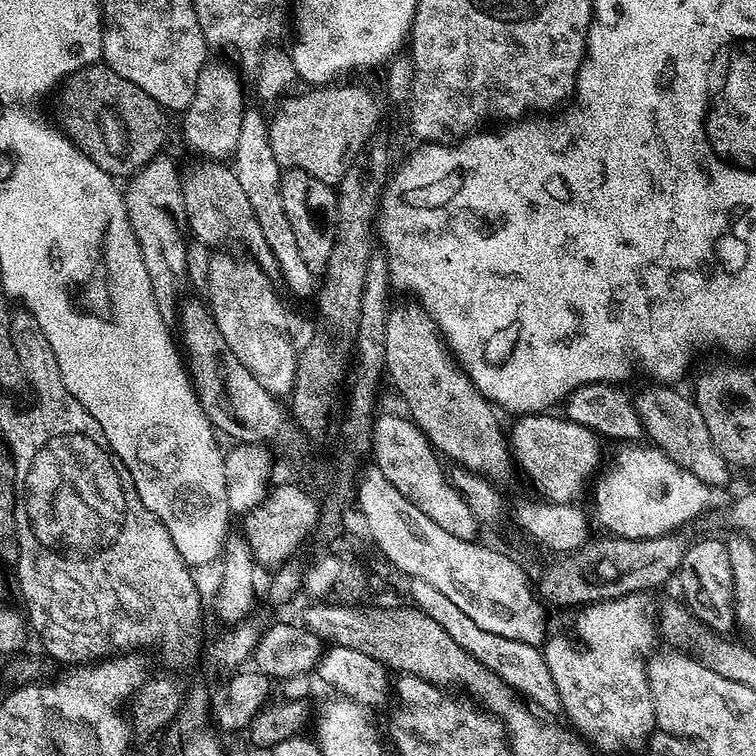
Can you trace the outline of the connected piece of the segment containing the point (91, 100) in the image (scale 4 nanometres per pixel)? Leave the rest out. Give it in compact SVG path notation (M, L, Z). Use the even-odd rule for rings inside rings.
M101 62L68 77L62 91L59 123L63 132L113 178L131 178L161 155L169 117L142 86L134 86Z

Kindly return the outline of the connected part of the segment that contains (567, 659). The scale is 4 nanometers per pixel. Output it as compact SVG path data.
M635 594L603 603L585 604L579 609L580 617L572 624L572 636L564 632L557 636L552 634L542 645L544 661L550 670L550 678L554 680L562 712L572 719L571 727L581 737L591 745L597 744L604 752L620 752L635 744L643 745L654 731L654 704L650 698L645 654L653 651L652 643L658 640L658 628L643 598L643 595Z

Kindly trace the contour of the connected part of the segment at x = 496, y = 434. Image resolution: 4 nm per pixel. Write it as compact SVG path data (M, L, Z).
M397 303L388 312L383 371L387 378L389 376L392 379L393 386L400 391L401 398L408 403L406 412L412 423L419 426L420 433L428 439L428 443L441 457L449 456L452 464L461 464L463 468L468 468L489 481L506 479L508 471L513 471L514 461L510 455L510 444L505 431L503 434L499 422L496 421L497 413L494 411L492 401L476 389L474 382L464 373L456 357L449 352L443 336L432 321L432 315L420 307L419 303L411 303L400 305Z

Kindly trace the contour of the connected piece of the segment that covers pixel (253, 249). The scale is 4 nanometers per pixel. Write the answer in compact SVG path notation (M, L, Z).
M211 161L209 168L198 168L186 176L181 183L183 190L184 215L189 231L203 246L215 248L228 242L238 242L248 248L251 259L263 271L272 274L277 271L273 251L263 237L250 200L243 193L235 171L225 163Z

